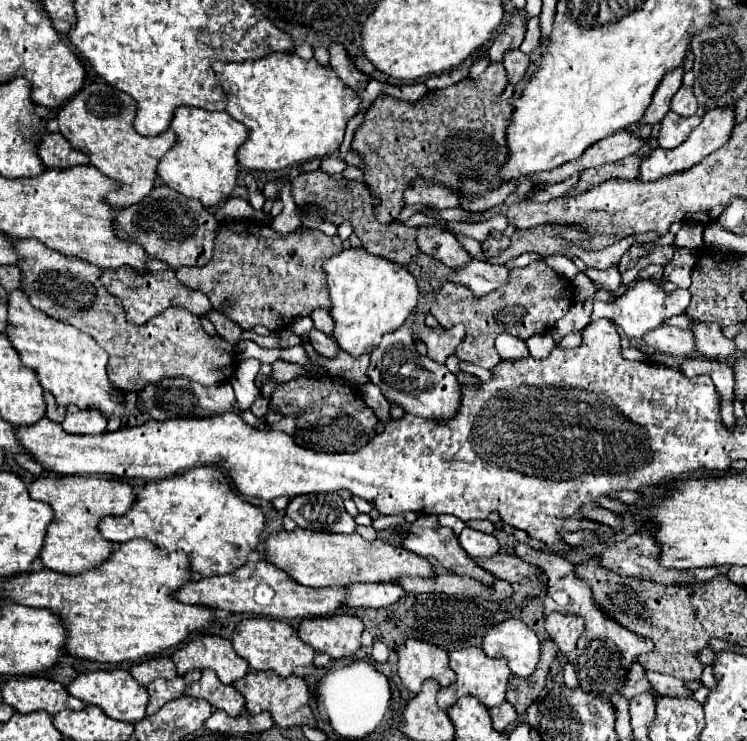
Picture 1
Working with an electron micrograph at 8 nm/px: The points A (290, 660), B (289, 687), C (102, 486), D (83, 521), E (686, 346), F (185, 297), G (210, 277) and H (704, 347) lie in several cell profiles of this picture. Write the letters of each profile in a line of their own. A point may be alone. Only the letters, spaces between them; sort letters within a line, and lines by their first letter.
A
B
C D
E
F
G
H

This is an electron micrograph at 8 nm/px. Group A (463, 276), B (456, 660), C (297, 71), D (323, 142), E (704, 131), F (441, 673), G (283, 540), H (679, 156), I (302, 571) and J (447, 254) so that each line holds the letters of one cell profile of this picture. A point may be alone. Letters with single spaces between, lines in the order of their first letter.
A
B
C D
E H
F
G I
J

